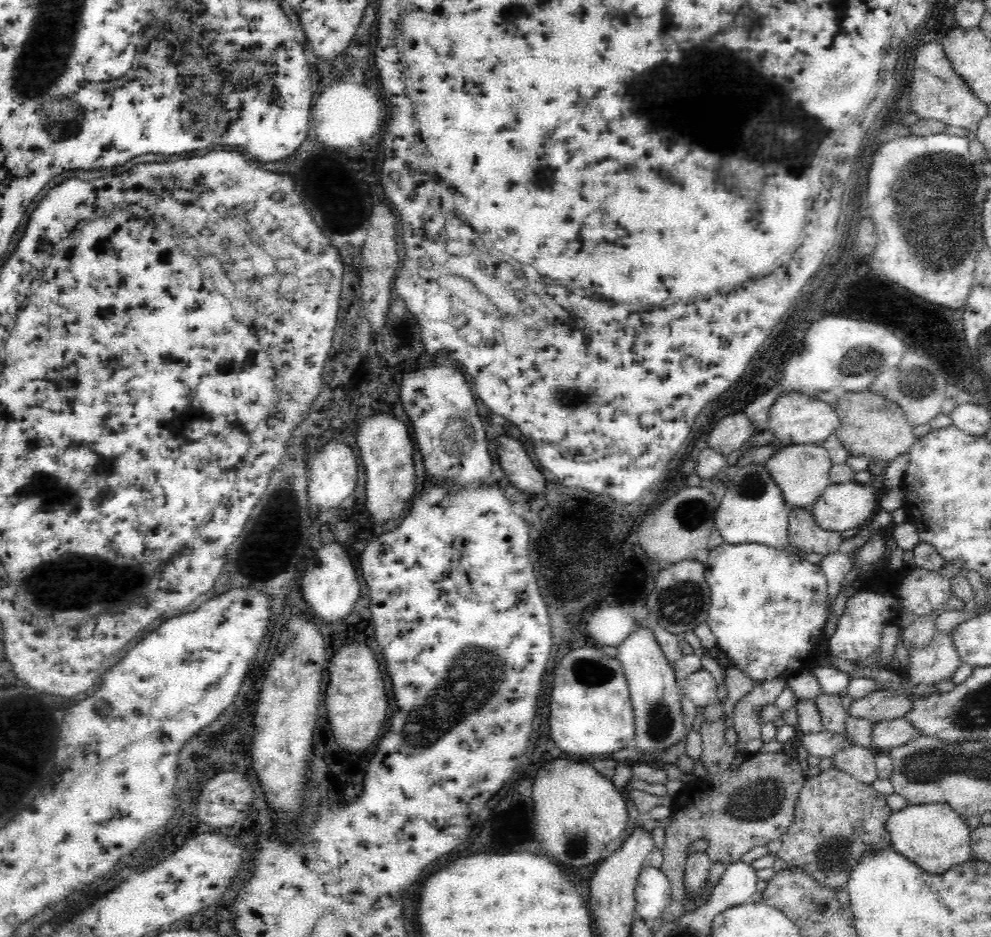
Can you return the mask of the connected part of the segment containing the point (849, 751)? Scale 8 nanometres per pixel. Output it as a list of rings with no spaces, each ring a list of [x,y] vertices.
[[[850,742],[840,752],[836,752],[832,767],[840,769],[864,784],[872,785],[877,779],[875,756],[868,748]]]

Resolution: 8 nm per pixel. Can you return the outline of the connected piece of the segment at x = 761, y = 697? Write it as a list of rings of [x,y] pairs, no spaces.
[[[786,675],[777,676],[764,683],[756,683],[752,690],[736,704],[734,715],[731,716],[734,720],[733,728],[738,734],[736,749],[744,751],[746,742],[760,737],[760,729],[763,725],[760,721],[762,710],[773,704],[778,694],[783,692],[788,677]]]

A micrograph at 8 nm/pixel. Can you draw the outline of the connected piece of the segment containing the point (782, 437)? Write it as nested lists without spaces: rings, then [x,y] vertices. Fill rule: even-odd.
[[[798,392],[784,394],[769,410],[769,430],[779,445],[822,444],[840,427],[839,416],[833,406]]]

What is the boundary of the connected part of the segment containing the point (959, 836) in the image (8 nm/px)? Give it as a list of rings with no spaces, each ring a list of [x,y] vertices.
[[[944,803],[908,805],[892,814],[885,822],[890,833],[891,848],[909,858],[930,874],[946,872],[954,865],[962,864],[971,856],[971,830],[950,805]]]

